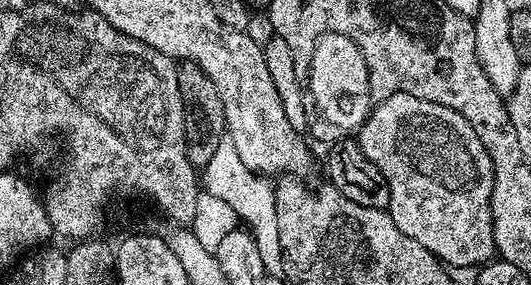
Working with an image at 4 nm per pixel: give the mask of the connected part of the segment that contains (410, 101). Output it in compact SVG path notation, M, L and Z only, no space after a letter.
M391 94L389 98L379 99L371 107L368 118L358 131L358 145L382 172L390 188L387 211L392 215L394 224L406 232L406 236L418 240L422 248L429 250L449 267L479 267L485 262L493 261L496 254L492 231L494 168L490 152L486 152L482 140L478 140L478 132L474 132L466 116L454 108L434 104L418 96Z

